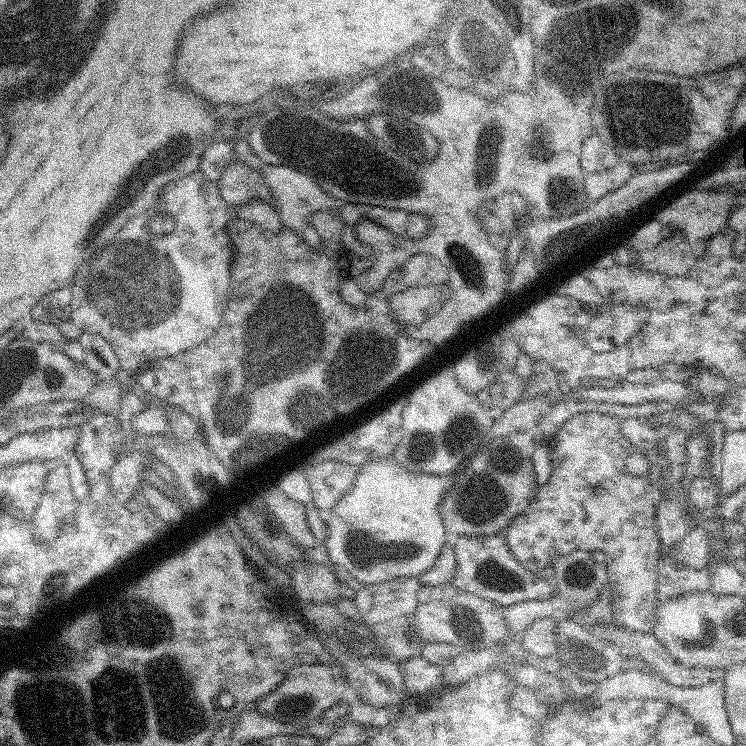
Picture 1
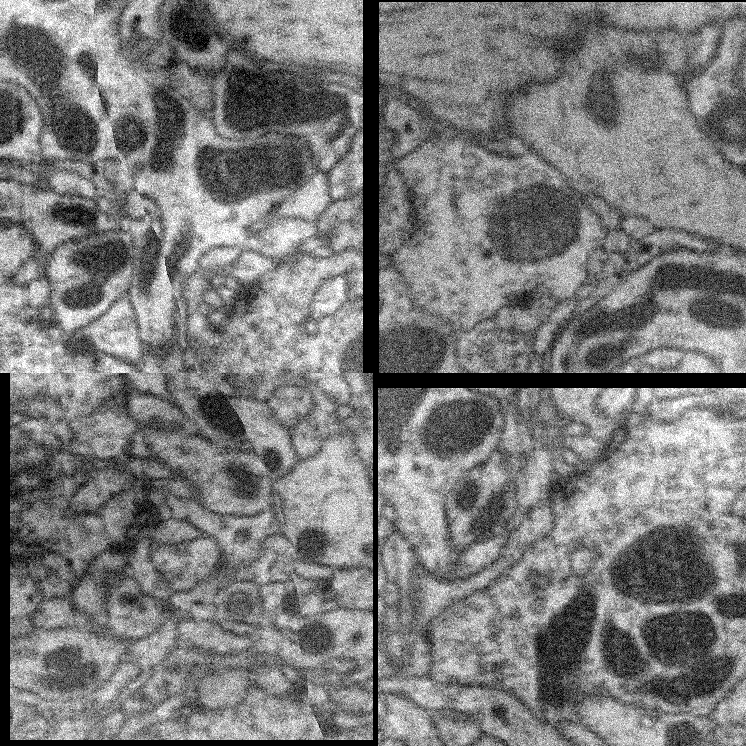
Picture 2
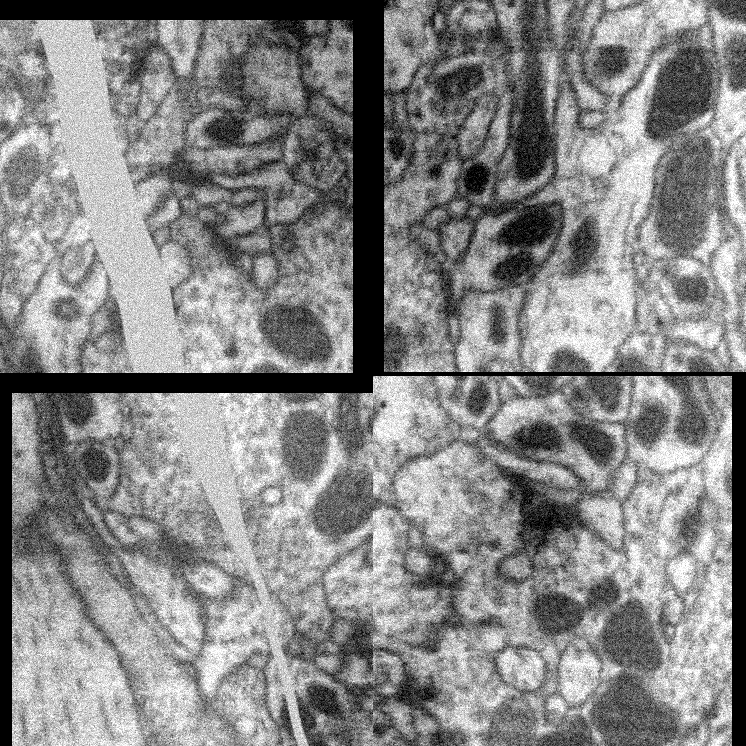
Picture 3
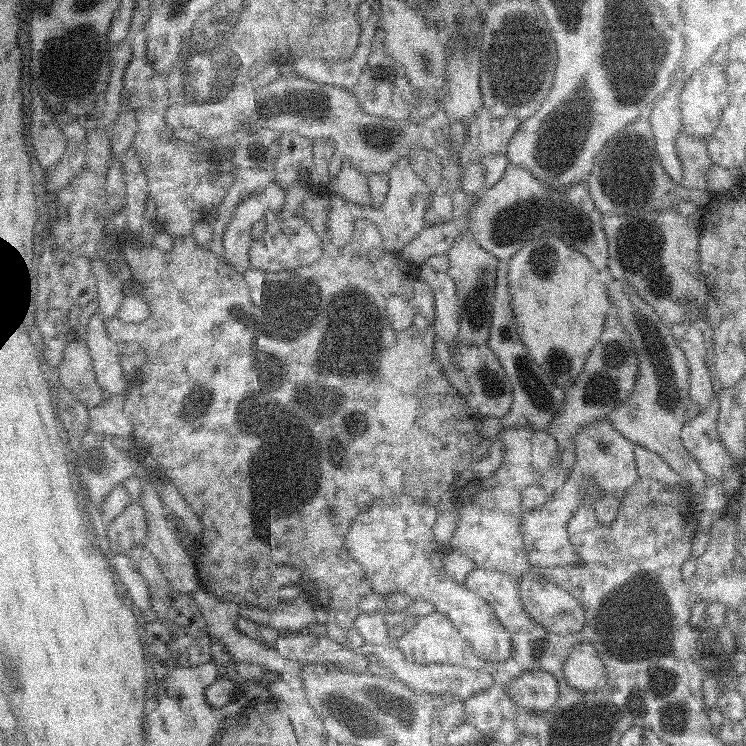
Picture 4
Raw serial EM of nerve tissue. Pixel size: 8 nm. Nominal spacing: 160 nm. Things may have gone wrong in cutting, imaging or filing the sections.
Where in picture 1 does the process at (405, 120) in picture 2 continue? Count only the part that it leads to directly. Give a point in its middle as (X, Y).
(220, 154)

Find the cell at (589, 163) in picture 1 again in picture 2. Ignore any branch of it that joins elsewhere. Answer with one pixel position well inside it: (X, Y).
(65, 183)

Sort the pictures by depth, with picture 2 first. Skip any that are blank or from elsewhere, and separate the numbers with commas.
2, 1, 3, 4

